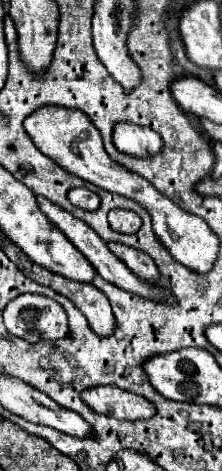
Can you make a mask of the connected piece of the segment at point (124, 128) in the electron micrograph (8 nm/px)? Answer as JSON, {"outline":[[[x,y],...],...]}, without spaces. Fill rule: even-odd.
{"outline":[[[120,122],[114,128],[114,146],[122,154],[148,158],[148,156],[154,156],[162,150],[162,138],[158,132],[154,132],[148,126]]]}

